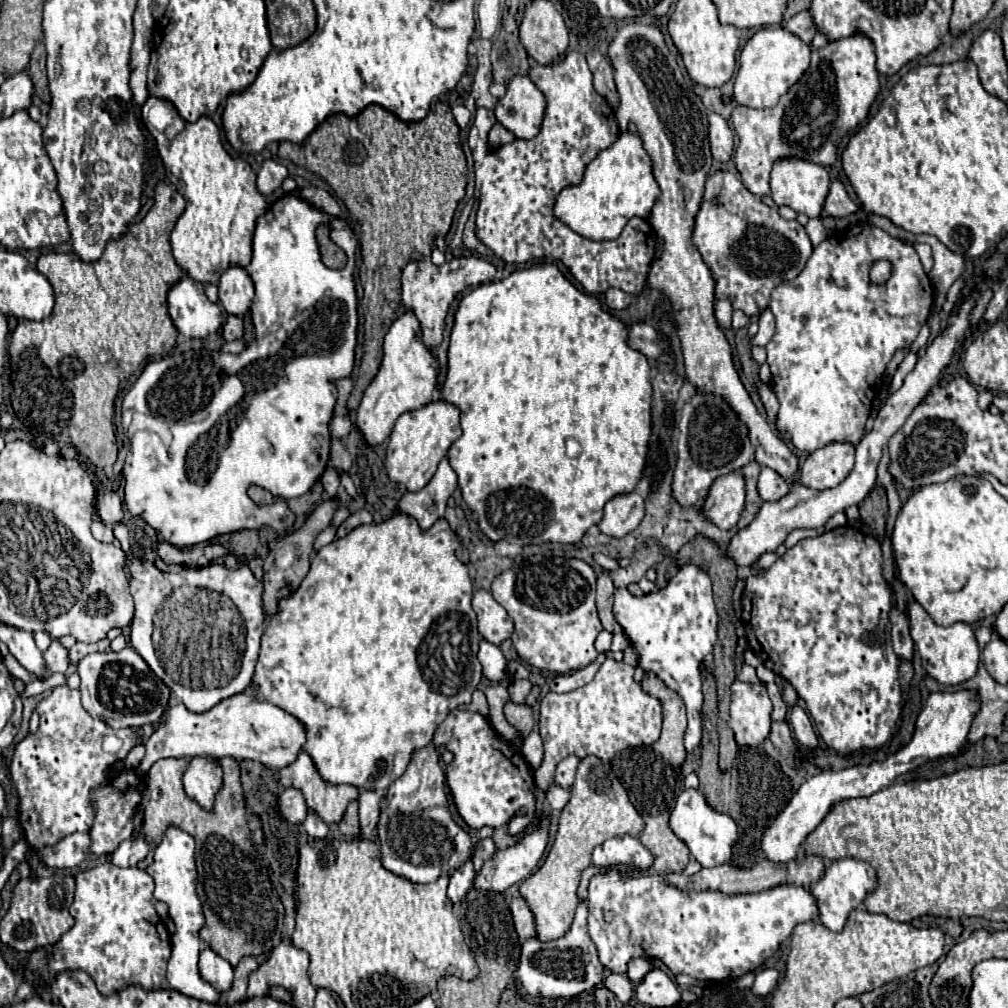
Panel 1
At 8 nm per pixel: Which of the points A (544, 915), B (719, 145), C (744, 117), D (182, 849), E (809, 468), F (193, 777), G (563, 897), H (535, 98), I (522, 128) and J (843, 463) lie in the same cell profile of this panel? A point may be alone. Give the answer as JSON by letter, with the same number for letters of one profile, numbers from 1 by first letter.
{"A":1,"B":2,"C":3,"D":4,"E":5,"F":6,"G":1,"H":7,"I":7,"J":5}

